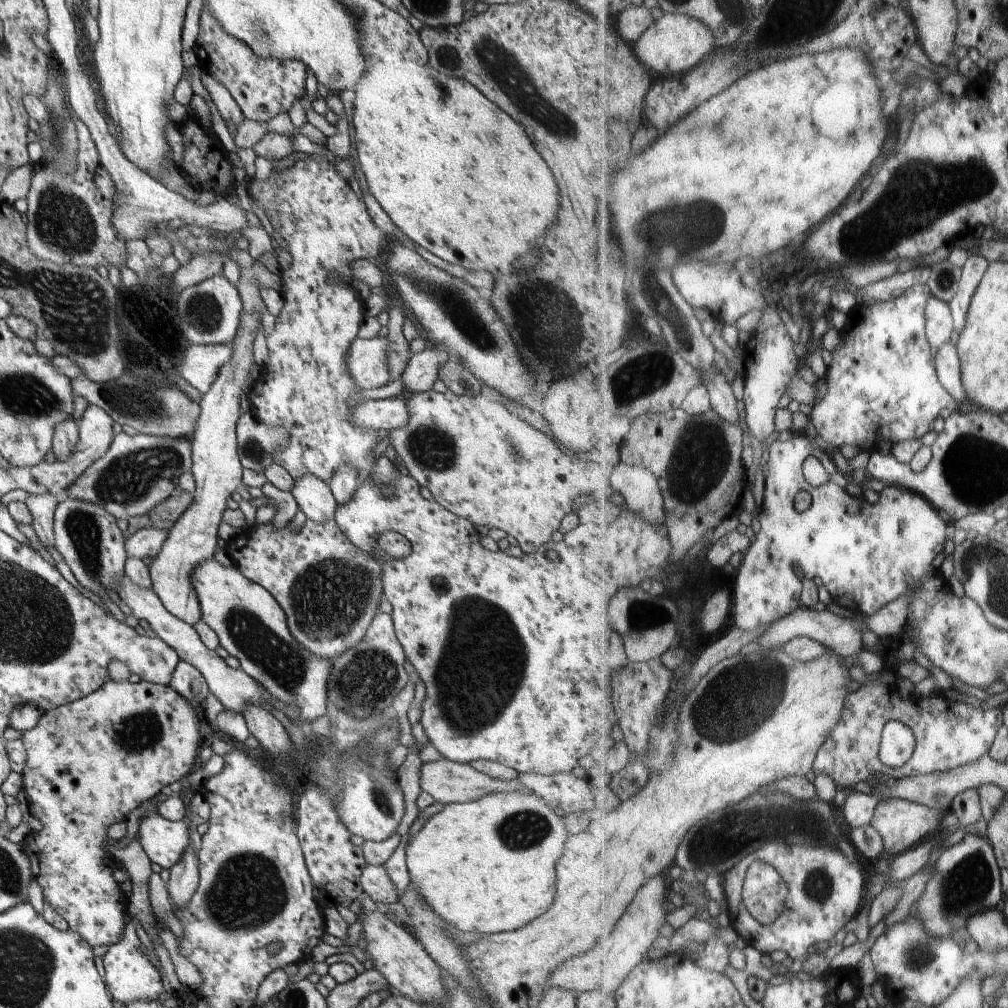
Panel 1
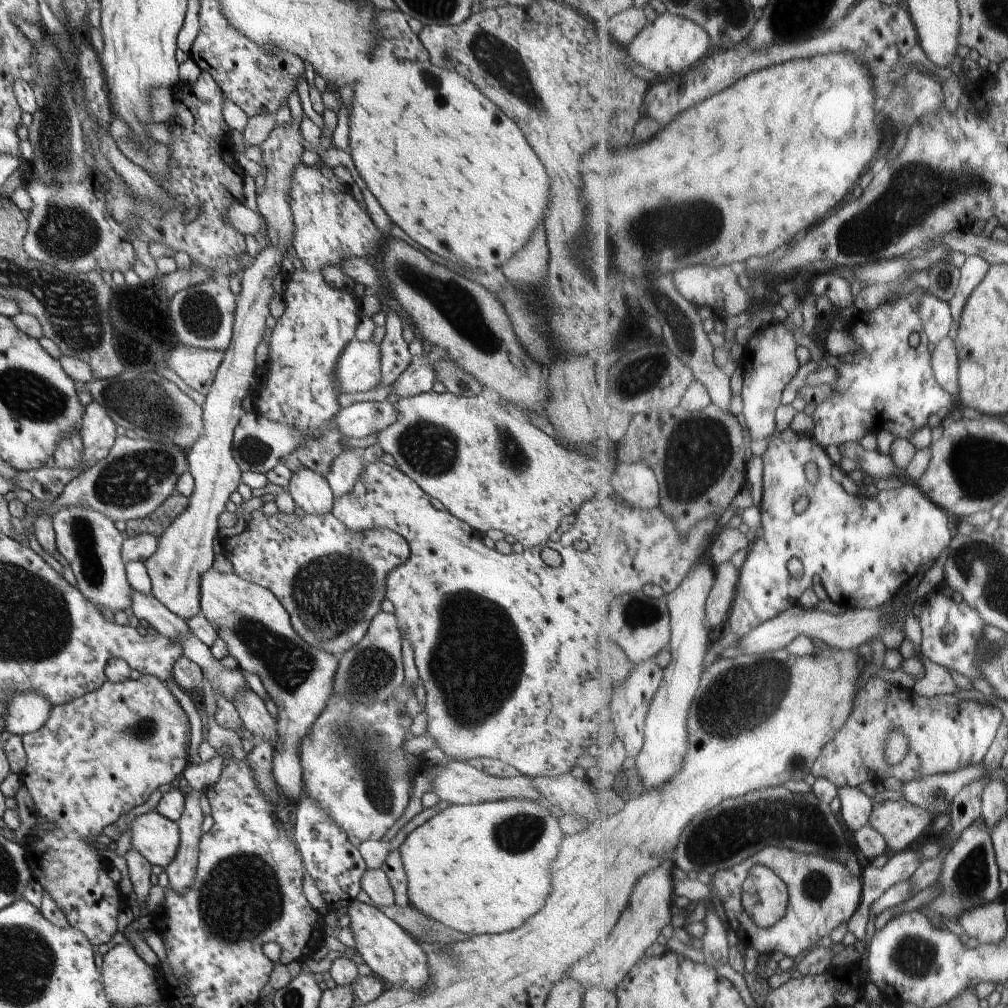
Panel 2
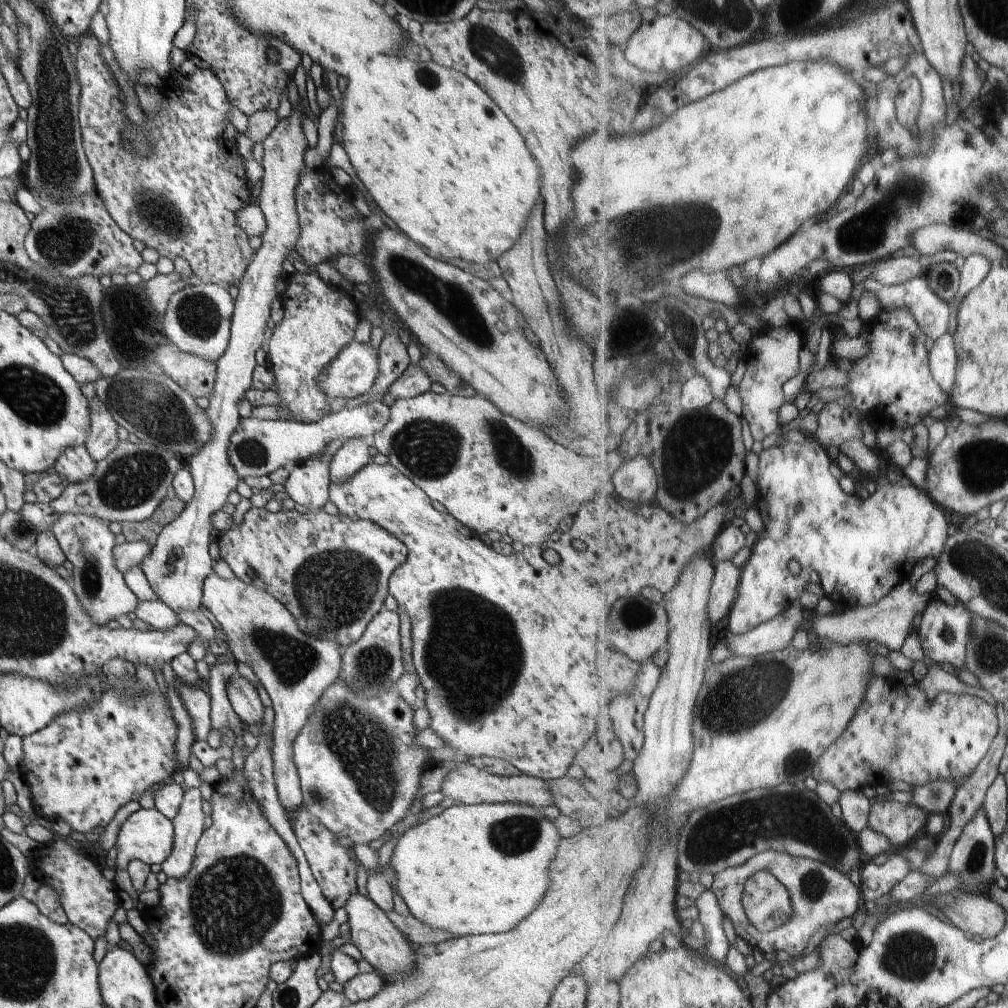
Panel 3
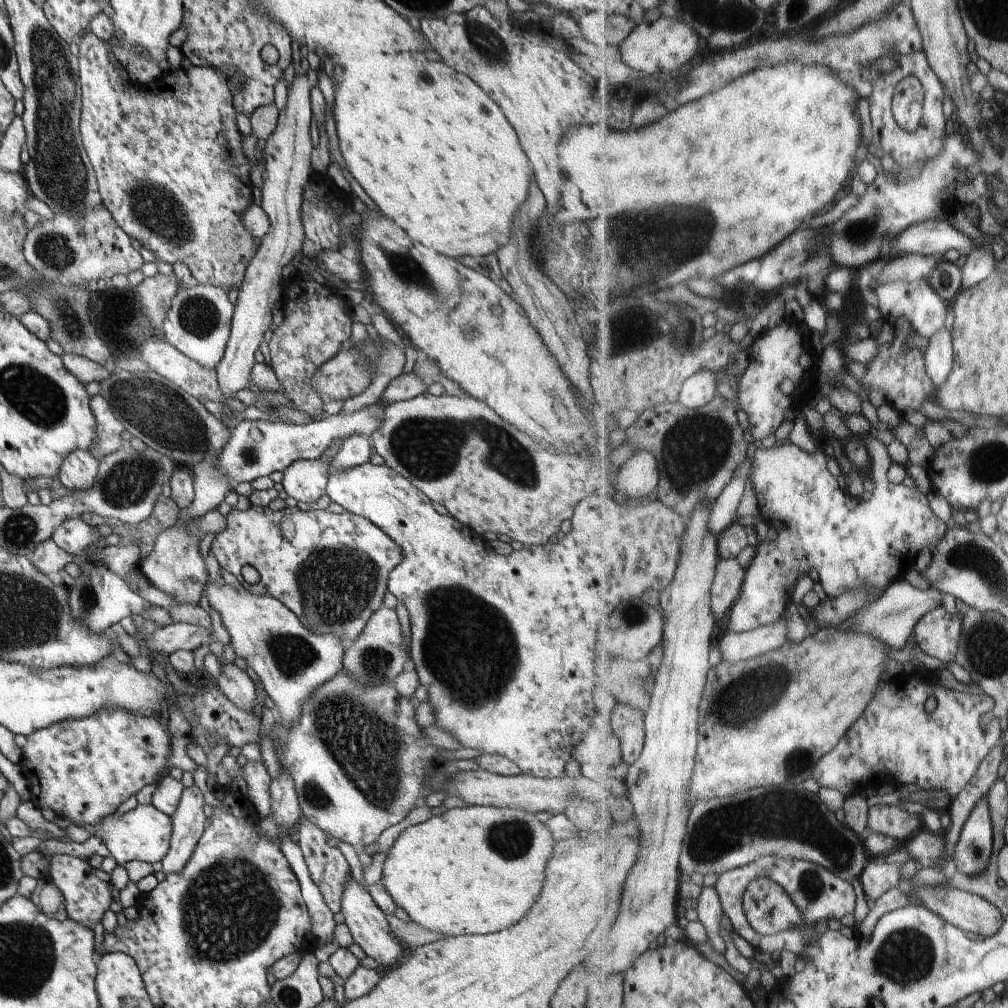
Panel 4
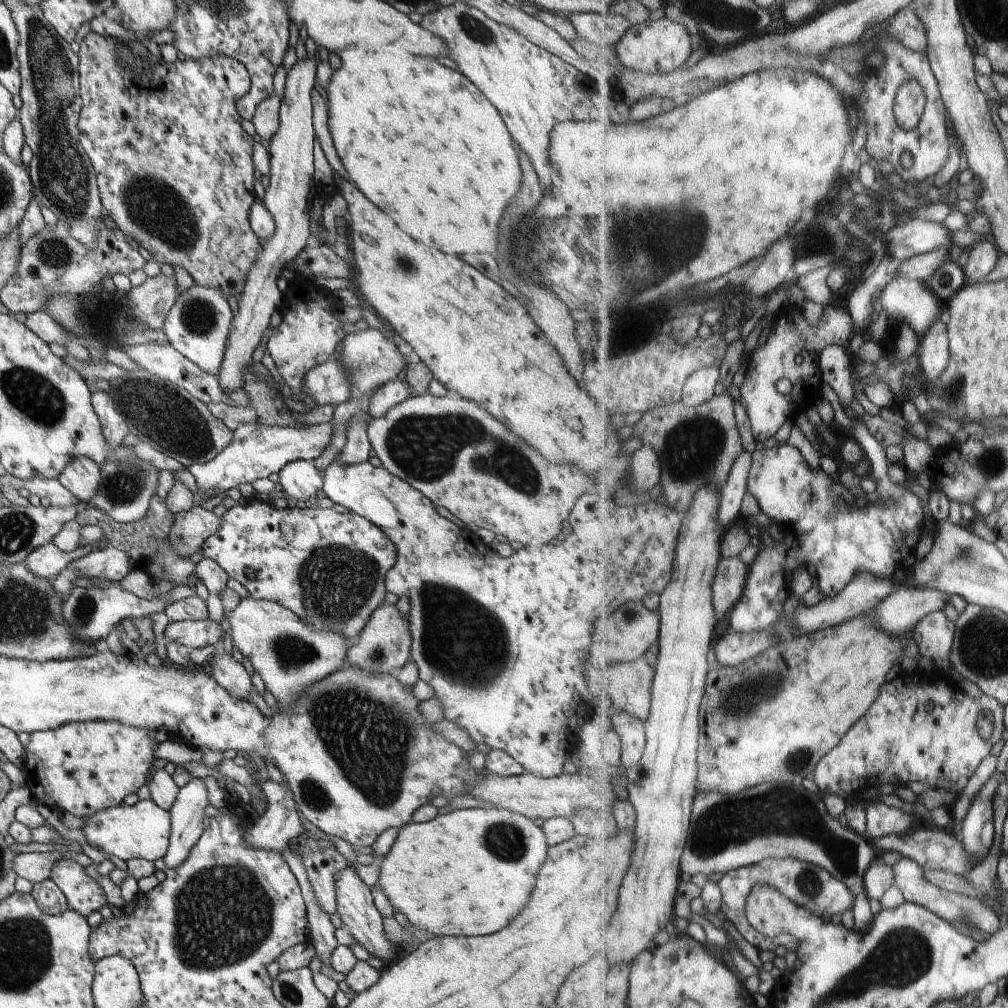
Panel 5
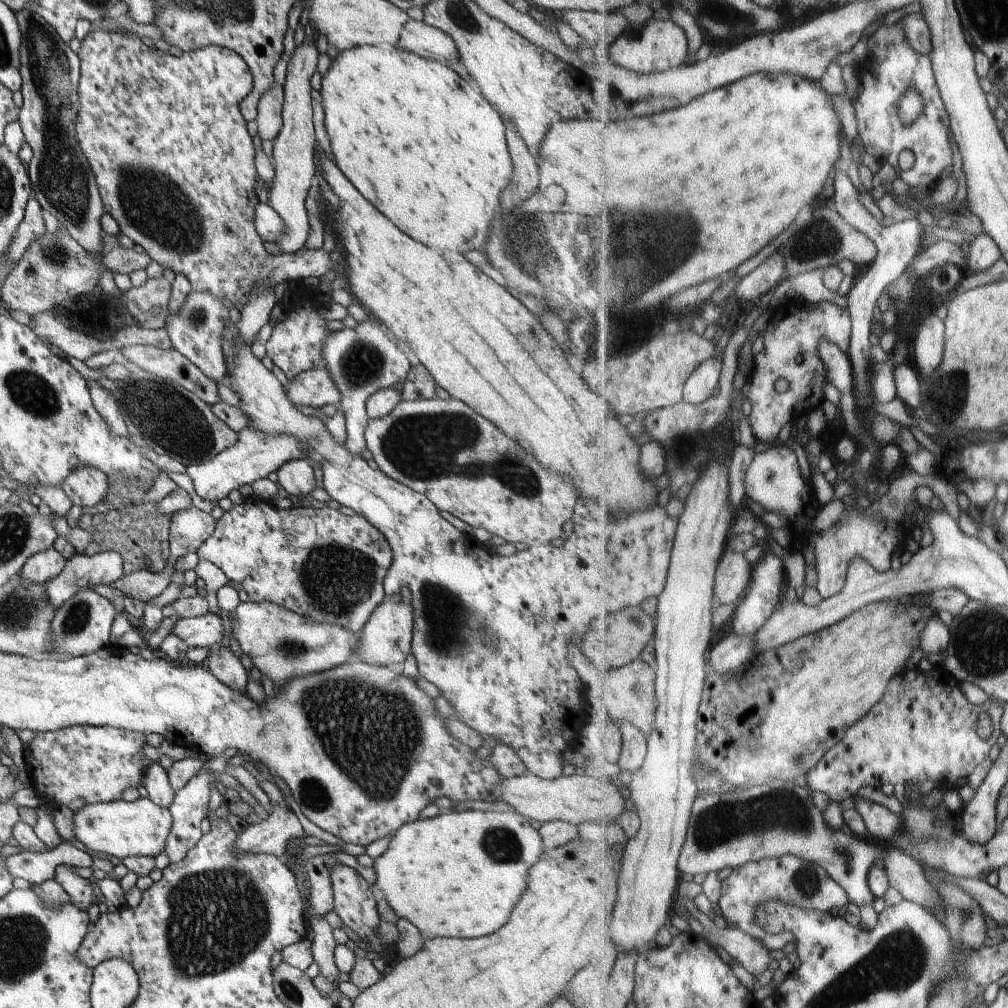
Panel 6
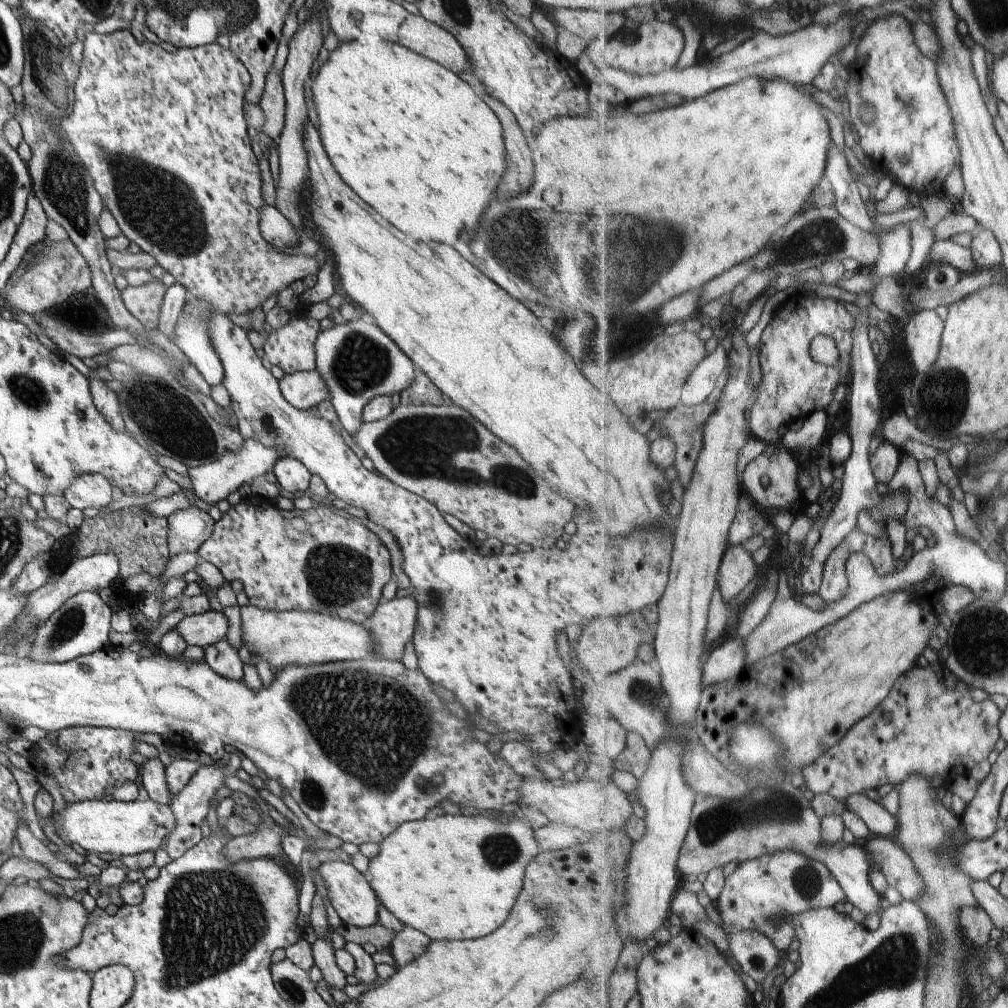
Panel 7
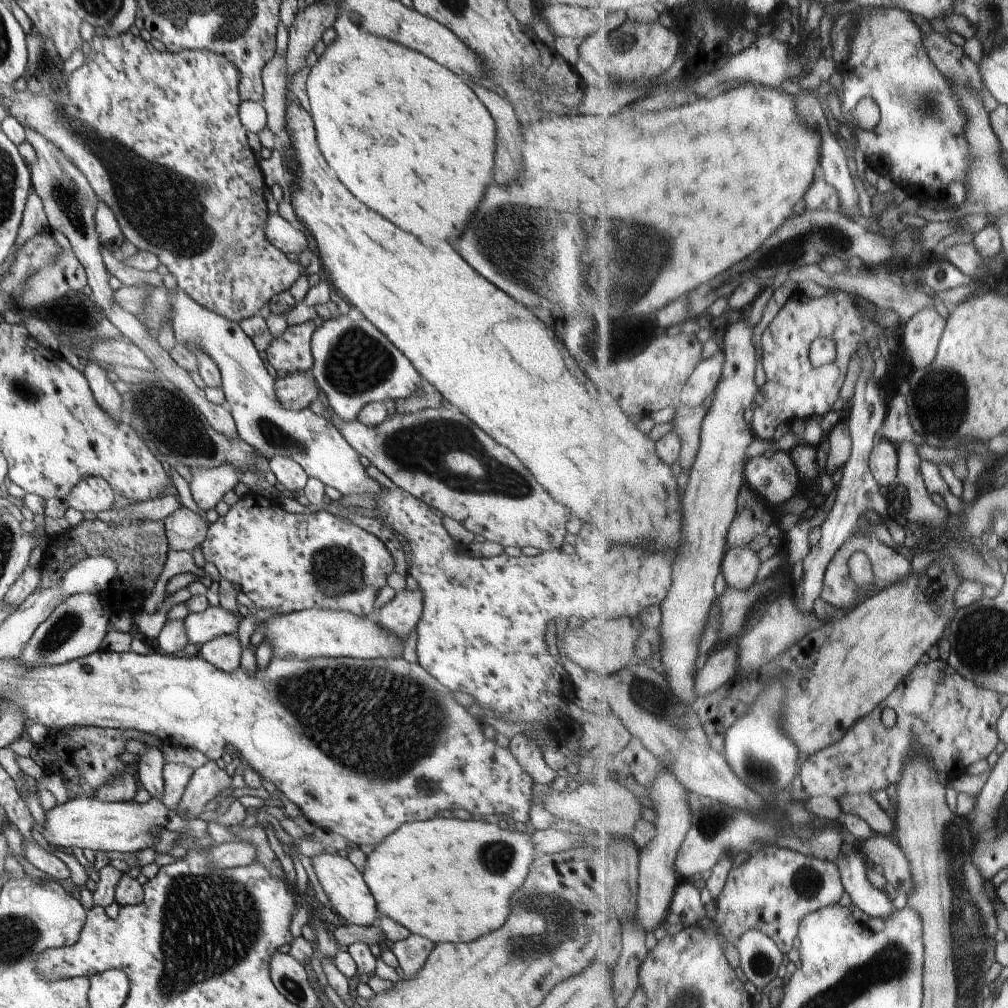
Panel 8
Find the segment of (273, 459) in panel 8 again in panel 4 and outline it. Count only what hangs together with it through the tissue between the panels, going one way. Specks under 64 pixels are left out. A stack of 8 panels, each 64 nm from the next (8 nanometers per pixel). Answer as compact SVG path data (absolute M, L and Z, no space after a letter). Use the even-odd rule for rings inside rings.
M321 459L299 460L283 470L283 496L310 504L324 496L328 480L328 464Z

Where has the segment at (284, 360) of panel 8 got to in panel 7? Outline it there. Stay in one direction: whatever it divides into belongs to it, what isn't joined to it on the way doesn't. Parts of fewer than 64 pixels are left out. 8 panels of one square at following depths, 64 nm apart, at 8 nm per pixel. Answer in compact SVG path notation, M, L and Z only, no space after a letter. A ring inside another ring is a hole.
M306 315L296 316L282 328L269 329L269 337L265 340L263 350L272 366L279 366L286 375L300 371L313 371L316 369L314 342L320 330L322 328L319 320Z

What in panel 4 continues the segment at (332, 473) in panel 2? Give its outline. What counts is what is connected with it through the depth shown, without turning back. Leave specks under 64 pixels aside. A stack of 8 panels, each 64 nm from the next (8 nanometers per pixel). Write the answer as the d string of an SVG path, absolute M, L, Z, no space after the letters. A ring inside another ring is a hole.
M354 434L343 440L340 450L330 462L334 470L348 470L370 461L373 446L370 445L368 437Z

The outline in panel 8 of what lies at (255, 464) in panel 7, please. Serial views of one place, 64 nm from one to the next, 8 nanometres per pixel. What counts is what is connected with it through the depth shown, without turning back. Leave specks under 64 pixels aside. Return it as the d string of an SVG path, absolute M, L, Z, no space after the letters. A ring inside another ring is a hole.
M226 462L216 468L201 468L198 472L194 472L189 486L197 506L207 511L215 508L224 498L224 494L233 490L238 482L240 482L238 468Z

